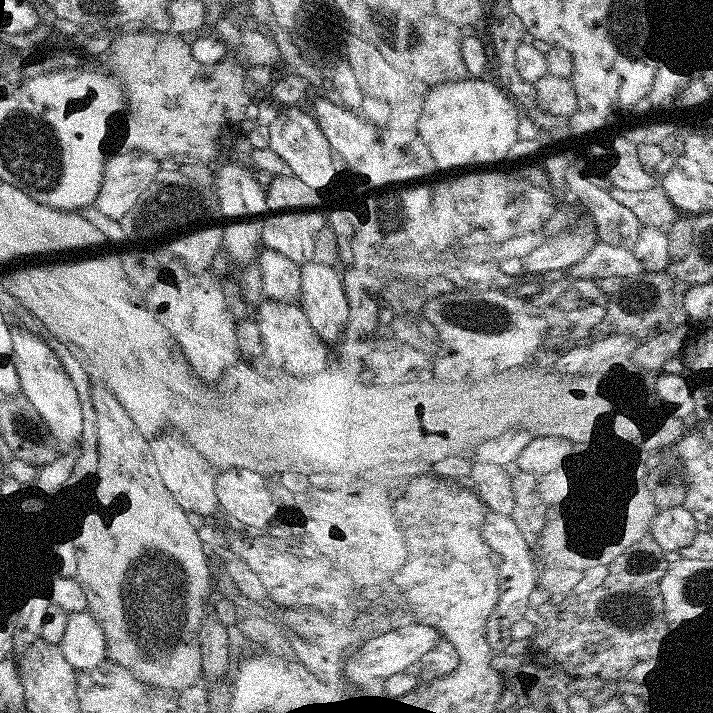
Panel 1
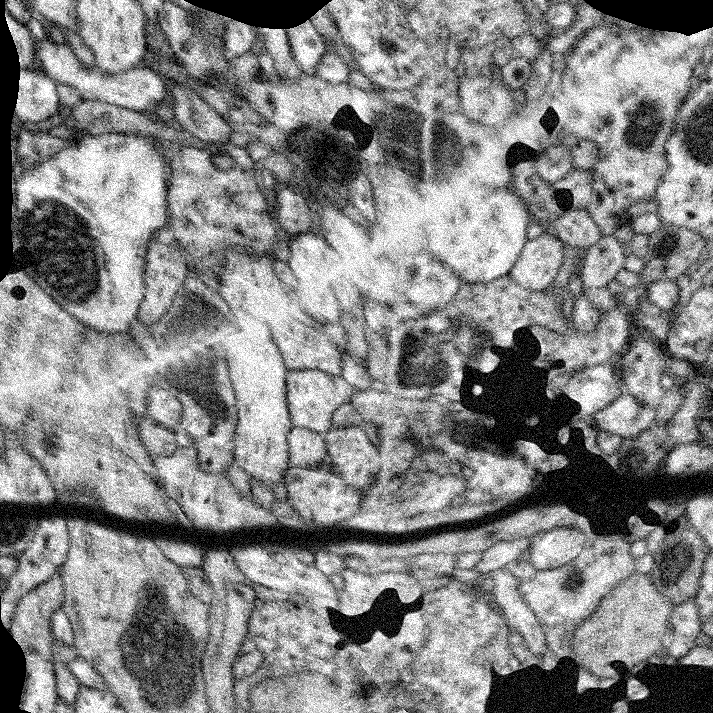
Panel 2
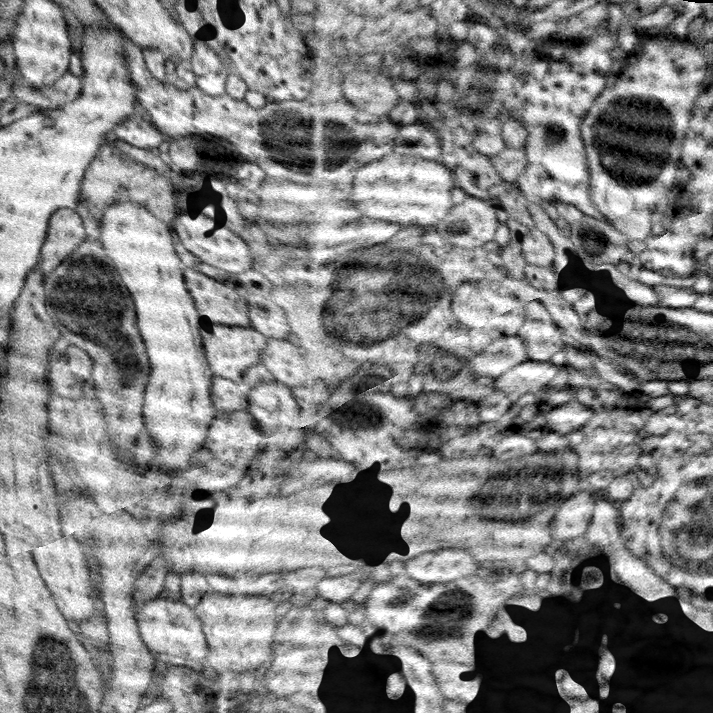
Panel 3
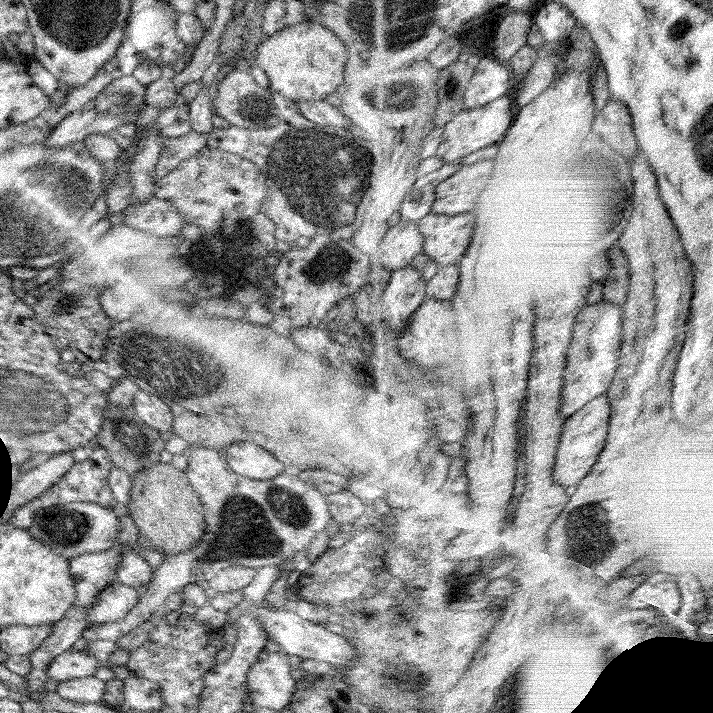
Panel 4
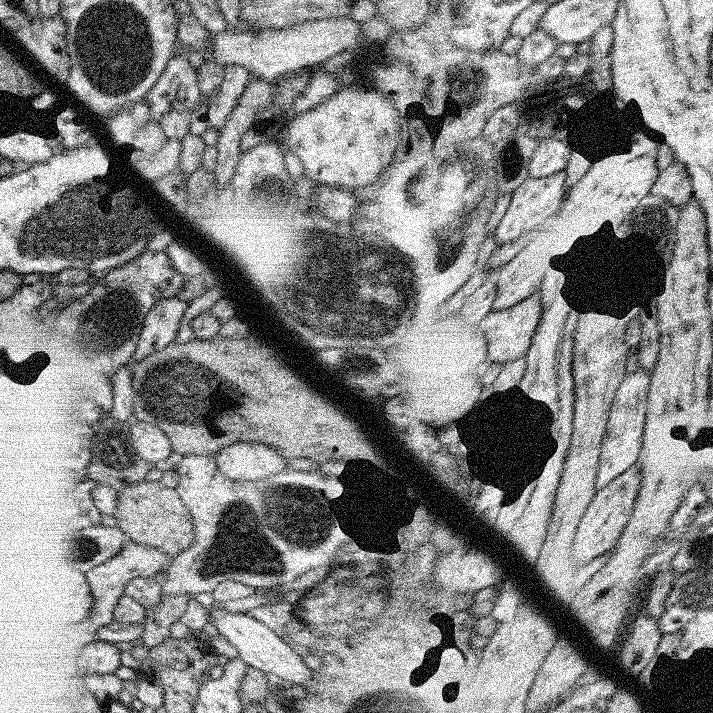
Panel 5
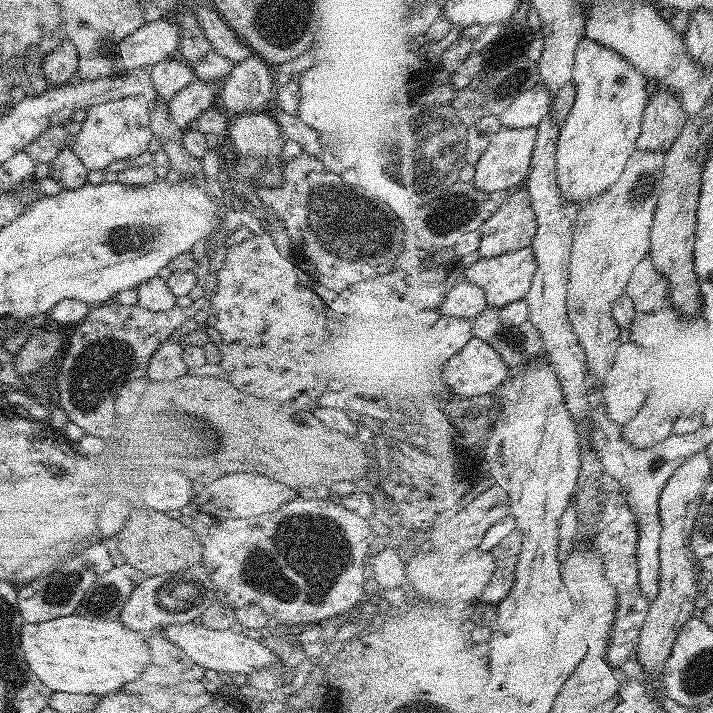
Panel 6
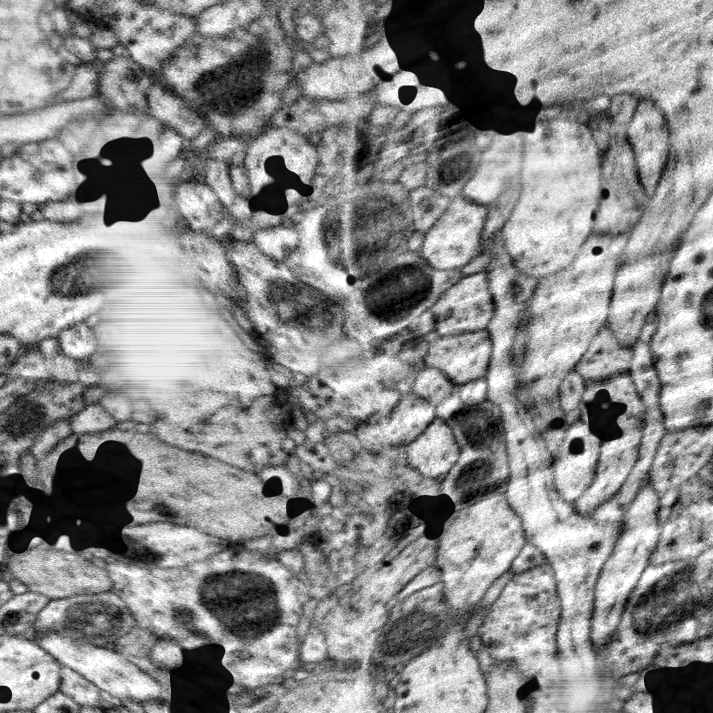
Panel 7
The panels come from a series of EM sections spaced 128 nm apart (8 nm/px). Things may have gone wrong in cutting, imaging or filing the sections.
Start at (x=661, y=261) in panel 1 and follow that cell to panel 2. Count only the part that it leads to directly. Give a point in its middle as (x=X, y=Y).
(x=643, y=362)

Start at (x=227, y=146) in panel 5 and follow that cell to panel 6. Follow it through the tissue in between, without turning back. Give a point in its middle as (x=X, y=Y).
(x=249, y=88)

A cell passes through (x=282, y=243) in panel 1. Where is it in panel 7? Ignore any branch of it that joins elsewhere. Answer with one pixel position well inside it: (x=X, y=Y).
(x=467, y=358)

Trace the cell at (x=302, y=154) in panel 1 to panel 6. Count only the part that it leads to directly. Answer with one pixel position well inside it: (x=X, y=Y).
(x=510, y=160)

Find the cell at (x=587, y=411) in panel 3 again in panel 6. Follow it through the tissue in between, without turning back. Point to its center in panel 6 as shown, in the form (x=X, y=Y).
(x=166, y=364)

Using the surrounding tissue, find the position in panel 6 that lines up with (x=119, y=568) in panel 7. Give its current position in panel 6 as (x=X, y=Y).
(x=208, y=527)

